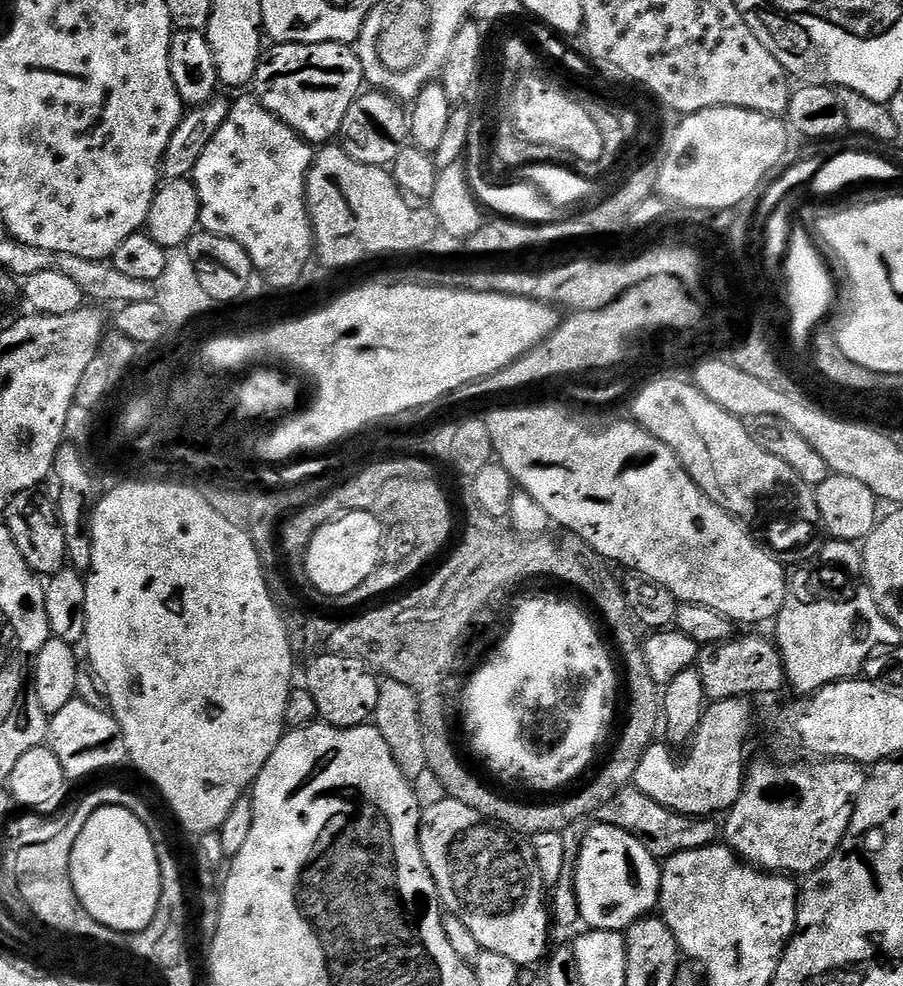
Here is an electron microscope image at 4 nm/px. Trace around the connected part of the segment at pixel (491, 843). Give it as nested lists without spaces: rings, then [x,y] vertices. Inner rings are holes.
[[[445,798],[438,802],[438,806],[423,809],[420,817],[420,849],[436,883],[441,905],[451,915],[462,918],[470,934],[478,938],[483,951],[502,954],[510,958],[510,962],[521,966],[545,959],[550,948],[550,900],[546,895],[546,885],[542,882],[542,870],[538,870],[538,862],[534,858],[531,839],[485,820],[478,810],[470,810],[470,806],[462,802]]]

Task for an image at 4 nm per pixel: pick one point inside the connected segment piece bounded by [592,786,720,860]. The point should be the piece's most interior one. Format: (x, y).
(664, 833)

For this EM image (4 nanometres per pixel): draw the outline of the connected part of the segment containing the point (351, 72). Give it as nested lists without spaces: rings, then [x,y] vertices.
[[[276,44],[263,53],[256,71],[254,95],[270,114],[290,126],[303,140],[313,146],[324,146],[339,137],[346,110],[350,110],[365,84],[360,55],[353,45]]]

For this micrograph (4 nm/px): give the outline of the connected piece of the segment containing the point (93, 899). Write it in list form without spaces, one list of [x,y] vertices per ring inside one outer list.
[[[118,805],[99,808],[82,826],[70,854],[70,878],[78,902],[102,926],[119,932],[141,932],[154,918],[160,901],[158,840],[128,809]]]

